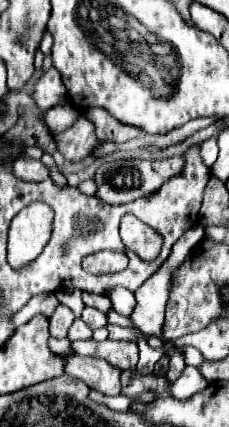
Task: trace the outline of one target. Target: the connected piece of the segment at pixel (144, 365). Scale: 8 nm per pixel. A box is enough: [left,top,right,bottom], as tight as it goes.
[136,340,174,374]

